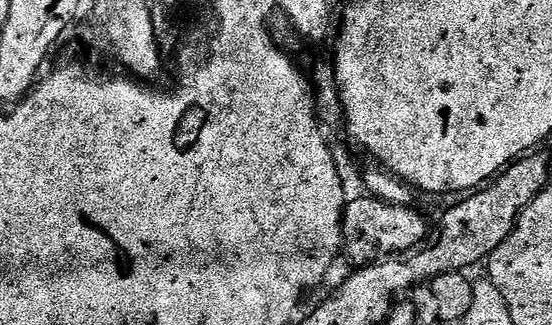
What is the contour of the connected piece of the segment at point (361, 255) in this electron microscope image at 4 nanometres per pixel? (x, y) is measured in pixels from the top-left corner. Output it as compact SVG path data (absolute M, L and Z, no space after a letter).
M372 197L365 199L350 198L345 205L345 214L341 217L341 246L344 258L357 263L358 268L367 267L376 263L382 257L391 255L403 255L407 251L416 251L430 238L429 223L416 211L416 206L391 205Z

